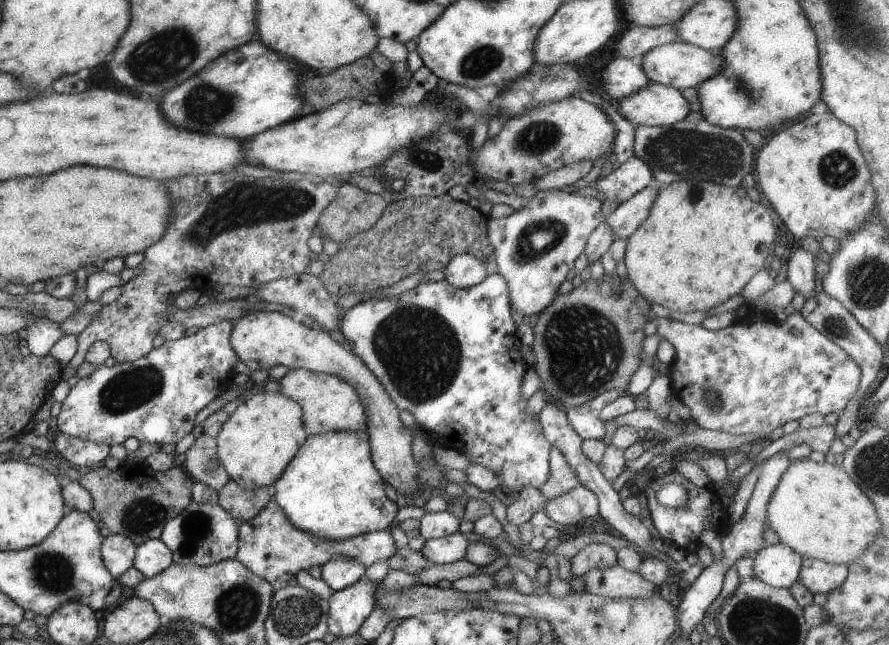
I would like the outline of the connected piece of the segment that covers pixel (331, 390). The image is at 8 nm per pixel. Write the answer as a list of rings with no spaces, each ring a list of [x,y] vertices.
[[[290,369],[279,381],[280,392],[295,401],[298,401],[303,408],[303,420],[305,431],[309,435],[327,433],[328,431],[358,431],[361,433],[367,430],[367,416],[365,406],[359,399],[357,390],[344,379],[328,373],[317,373],[304,369]]]

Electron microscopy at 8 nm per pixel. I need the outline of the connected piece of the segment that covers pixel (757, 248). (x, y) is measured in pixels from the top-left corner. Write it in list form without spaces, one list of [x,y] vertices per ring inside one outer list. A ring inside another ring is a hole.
[[[688,179],[683,181],[671,182],[669,185],[662,186],[653,202],[650,214],[647,219],[628,237],[628,243],[623,257],[627,266],[627,274],[630,285],[634,286],[638,293],[645,296],[650,304],[661,304],[664,308],[674,311],[674,313],[690,314],[698,310],[708,311],[716,305],[726,302],[733,296],[740,295],[743,288],[756,276],[760,270],[767,267],[767,262],[774,248],[774,237],[776,236],[776,224],[770,216],[771,208],[764,203],[753,202],[744,187],[727,187],[718,183]]]

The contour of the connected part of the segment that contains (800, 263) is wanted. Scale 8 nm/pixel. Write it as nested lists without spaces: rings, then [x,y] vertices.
[[[797,244],[788,259],[788,277],[796,292],[800,291],[805,298],[811,297],[816,288],[814,283],[816,258]]]

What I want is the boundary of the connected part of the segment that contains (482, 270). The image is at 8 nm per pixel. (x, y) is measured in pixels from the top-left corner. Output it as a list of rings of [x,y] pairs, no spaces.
[[[469,254],[456,255],[444,267],[444,280],[457,289],[467,289],[482,282],[488,275],[484,262]]]

